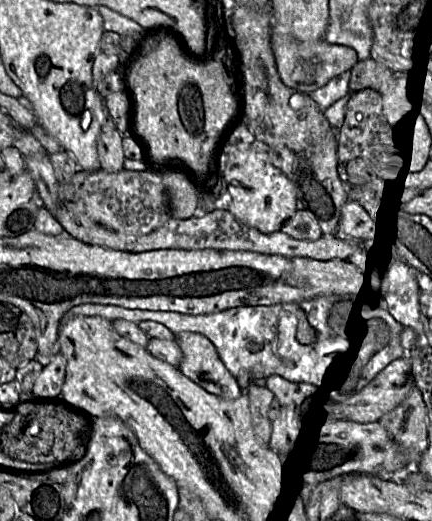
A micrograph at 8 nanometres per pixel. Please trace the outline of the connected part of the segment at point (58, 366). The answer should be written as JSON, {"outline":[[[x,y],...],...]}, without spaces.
{"outline":[[[55,354],[34,382],[33,396],[60,396],[66,377],[66,358]]]}

